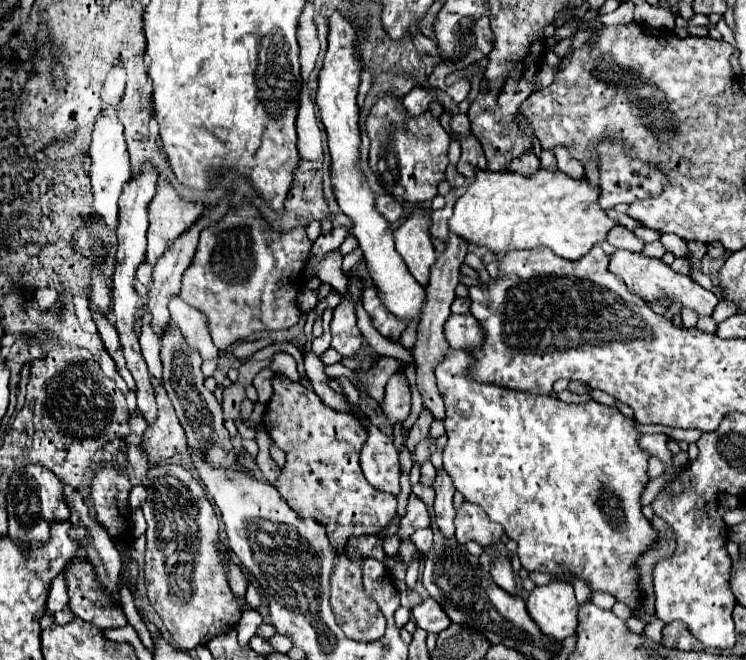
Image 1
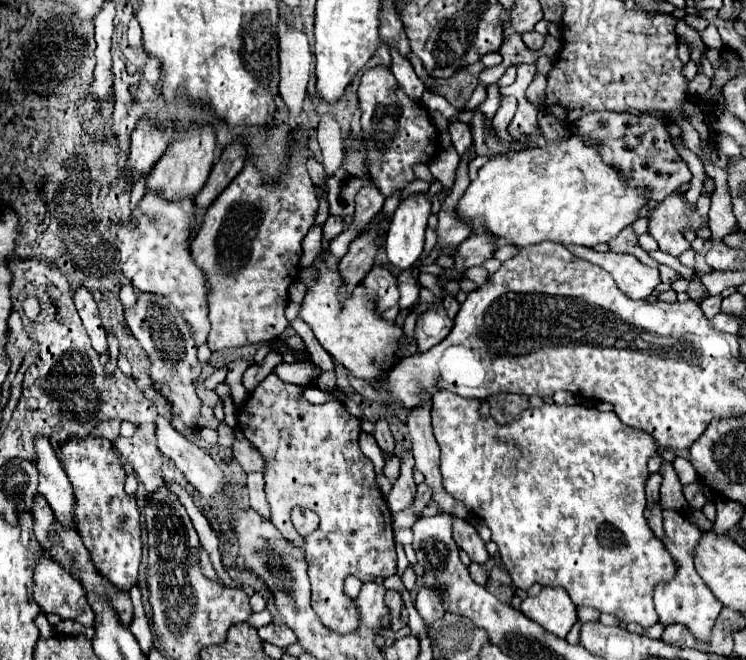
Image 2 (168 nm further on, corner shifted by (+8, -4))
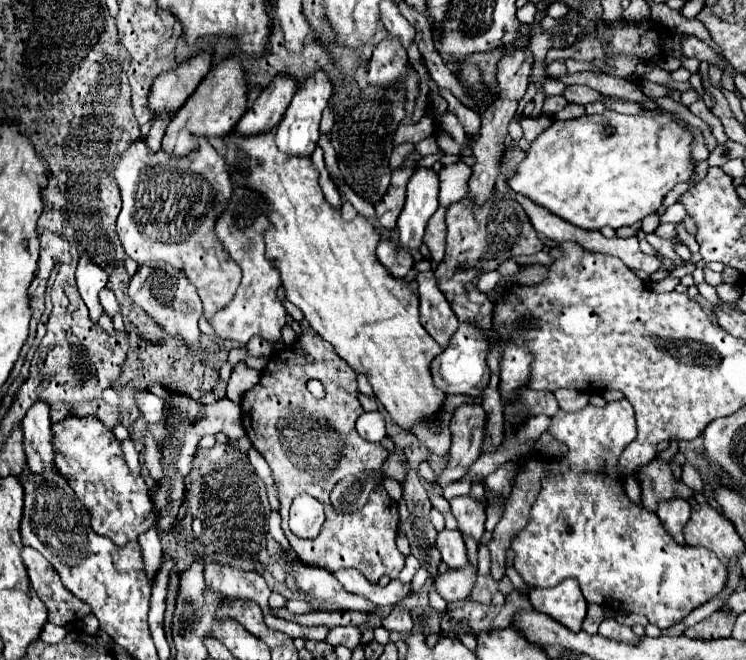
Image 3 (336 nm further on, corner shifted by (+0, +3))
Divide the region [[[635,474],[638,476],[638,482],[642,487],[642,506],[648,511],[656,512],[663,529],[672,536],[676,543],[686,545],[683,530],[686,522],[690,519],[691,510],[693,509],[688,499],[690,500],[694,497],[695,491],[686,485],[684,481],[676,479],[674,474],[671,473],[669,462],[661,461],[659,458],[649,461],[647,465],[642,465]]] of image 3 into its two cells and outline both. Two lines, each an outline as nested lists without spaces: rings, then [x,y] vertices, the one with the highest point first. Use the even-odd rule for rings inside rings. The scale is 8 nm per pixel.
[[[659,458],[642,465],[635,474],[642,487],[642,506],[648,511],[656,512],[665,500],[690,500],[694,497],[695,491],[671,473],[669,462]]]
[[[671,499],[662,501],[656,511],[663,529],[672,536],[679,545],[686,545],[684,540],[684,526],[689,521],[693,507],[688,500]]]

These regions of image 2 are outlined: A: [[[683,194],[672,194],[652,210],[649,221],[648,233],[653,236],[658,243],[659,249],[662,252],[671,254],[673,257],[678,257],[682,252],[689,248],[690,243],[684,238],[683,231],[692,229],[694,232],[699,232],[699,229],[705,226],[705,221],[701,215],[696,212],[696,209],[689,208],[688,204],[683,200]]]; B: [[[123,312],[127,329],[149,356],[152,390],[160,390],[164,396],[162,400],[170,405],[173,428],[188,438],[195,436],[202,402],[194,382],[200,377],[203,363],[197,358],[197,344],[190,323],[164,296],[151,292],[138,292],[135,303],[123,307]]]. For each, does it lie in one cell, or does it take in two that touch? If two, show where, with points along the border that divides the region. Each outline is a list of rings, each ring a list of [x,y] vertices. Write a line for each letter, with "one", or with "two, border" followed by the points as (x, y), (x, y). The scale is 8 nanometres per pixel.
A: one
B: one

